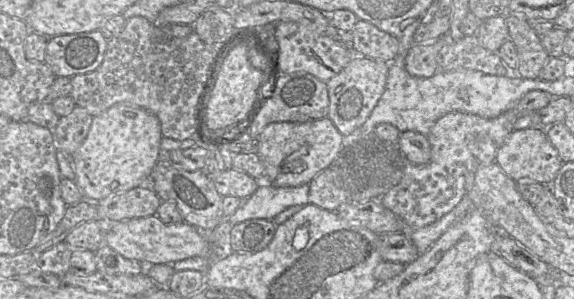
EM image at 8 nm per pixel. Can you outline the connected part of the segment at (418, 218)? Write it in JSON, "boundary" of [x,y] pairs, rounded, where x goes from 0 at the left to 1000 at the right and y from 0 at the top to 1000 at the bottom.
{"boundary":[[[927,301],[895,358],[862,395],[841,395],[803,371],[772,385],[744,452],[751,485],[749,538],[739,552],[700,538],[699,602],[666,652],[660,672],[704,742],[711,773],[756,746],[814,656],[836,559],[864,542],[866,505],[895,435],[897,405],[953,355],[963,328],[955,308]]]}

